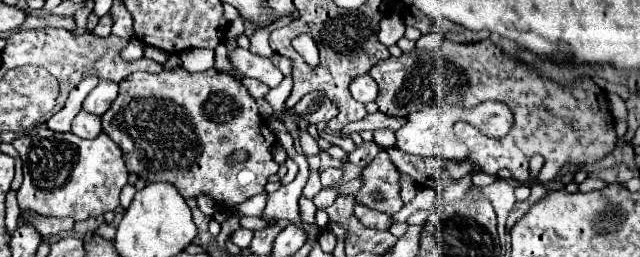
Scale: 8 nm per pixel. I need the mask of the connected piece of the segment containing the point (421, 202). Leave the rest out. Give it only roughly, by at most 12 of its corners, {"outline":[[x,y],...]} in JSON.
{"outline":[[422,188],[410,204],[394,214],[396,222],[404,223],[416,210],[432,210],[436,192]]}

